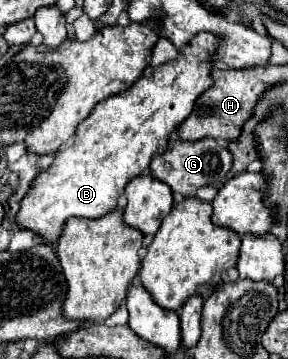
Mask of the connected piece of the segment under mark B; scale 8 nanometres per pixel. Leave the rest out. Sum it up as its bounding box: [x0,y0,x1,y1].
[16,33,216,243]

